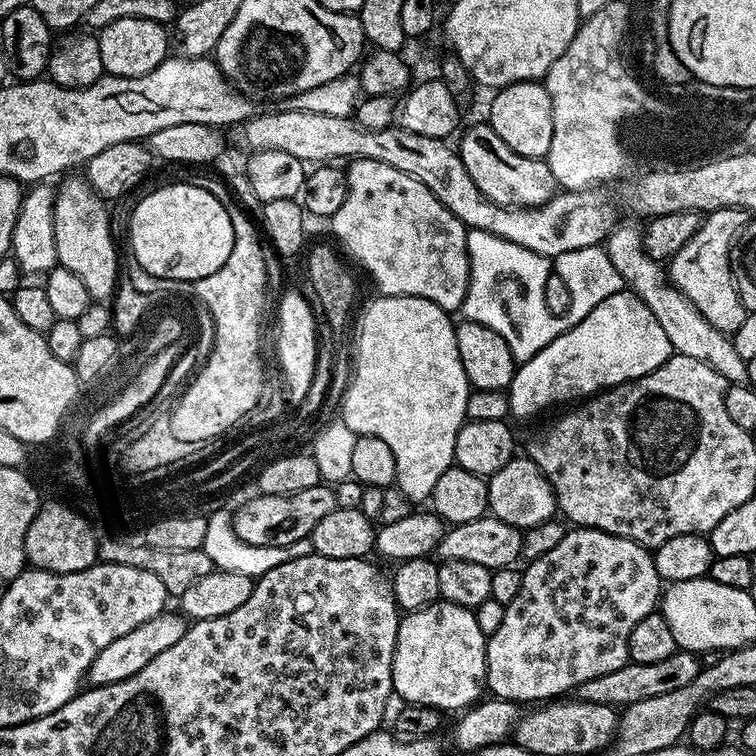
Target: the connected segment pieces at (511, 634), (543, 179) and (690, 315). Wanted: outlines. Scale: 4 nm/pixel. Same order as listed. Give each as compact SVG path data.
M572 526L567 530L553 548L546 549L537 560L529 562L528 569L523 569L522 586L514 602L504 605L502 626L487 637L484 674L487 691L493 697L512 700L520 706L552 702L592 678L621 669L629 662L628 643L634 626L646 614L657 611L662 581L649 549L636 540L606 534L597 528Z
M480 122L464 132L458 143L458 151L462 158L462 166L466 166L466 174L474 178L474 186L490 198L490 202L501 204L507 208L537 208L555 196L558 185L554 174L550 174L547 159L526 158L522 154L514 154L498 134L486 122Z
M617 223L606 241L606 251L610 262L614 262L614 270L622 274L625 285L636 293L638 299L646 302L662 322L662 330L666 330L666 338L670 338L673 353L686 358L698 358L698 362L706 362L718 374L726 377L729 385L748 384L748 361L734 350L731 339L725 333L719 332L702 314L692 305L678 289L672 287L665 269L654 258L648 256L644 248L644 238L641 225Z

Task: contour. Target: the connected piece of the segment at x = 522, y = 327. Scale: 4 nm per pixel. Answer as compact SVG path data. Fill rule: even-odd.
M477 228L468 229L468 237L466 238L466 250L468 251L468 261L470 262L470 278L468 279L468 293L466 298L462 302L462 306L458 309L459 315L465 320L470 322L478 322L482 326L490 326L490 330L495 330L497 334L502 334L502 338L506 338L506 346L510 346L510 354L517 362L523 362L534 358L534 354L538 354L538 350L542 350L550 342L554 342L554 338L558 338L558 334L562 334L566 331L564 326L564 320L552 320L551 316L548 316L550 310L546 310L546 297L542 295L546 290L546 278L553 275L554 268L551 263L542 262L541 257L534 254L534 250L526 250L526 246L518 246L514 242L506 242L506 238L498 238L498 234L490 234L486 230L478 230ZM500 248L500 260L495 260L496 251Z

